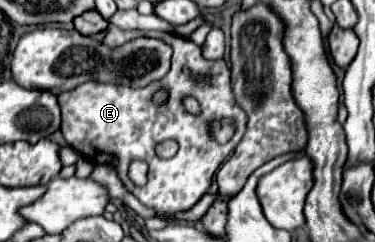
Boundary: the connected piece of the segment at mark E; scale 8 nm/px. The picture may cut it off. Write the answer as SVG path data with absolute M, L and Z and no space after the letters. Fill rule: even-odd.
M153 33L153 37L165 41L173 47L171 71L163 81L155 81L143 89L127 89L121 85L103 85L103 83L83 83L71 91L59 95L61 105L61 133L73 151L85 157L91 163L107 163L113 165L125 183L125 187L147 207L157 211L175 213L191 209L211 187L213 175L223 165L223 161L233 153L235 145L241 141L247 125L247 115L235 105L229 67L223 59L207 61L201 55L201 47L197 47L191 39L175 35L175 33ZM189 67L193 73L211 73L209 85L199 85L191 77L183 73ZM157 91L167 93L167 101L155 103L153 95ZM191 95L199 101L201 113L191 115L183 107L183 99ZM221 119L235 121L235 135L225 145L215 145L211 137L211 125ZM175 139L179 143L179 151L171 159L159 159L155 147L161 141ZM131 161L145 161L149 165L147 183L143 187L135 185L129 179L129 163Z

